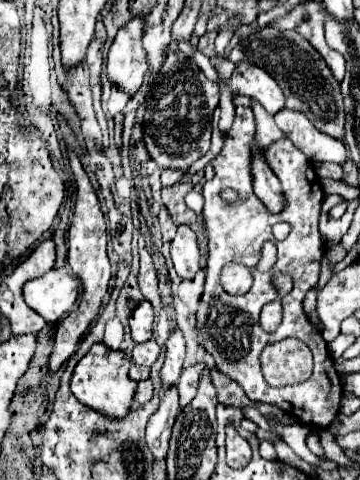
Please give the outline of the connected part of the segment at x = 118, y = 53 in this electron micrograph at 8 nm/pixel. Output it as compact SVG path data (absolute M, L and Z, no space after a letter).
M135 17L131 19L115 37L109 59L107 59L107 77L111 85L123 89L129 97L133 97L141 83L143 75L147 71L147 59L145 49L141 43L145 21Z

